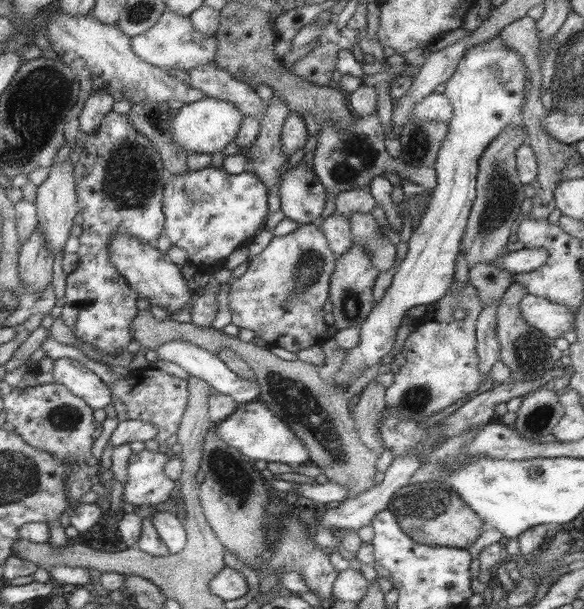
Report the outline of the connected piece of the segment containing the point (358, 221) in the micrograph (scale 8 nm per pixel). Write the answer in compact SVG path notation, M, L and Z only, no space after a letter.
M353 212L348 220L352 243L367 249L367 257L378 273L387 271L389 268L395 271L397 249L388 241L386 235L380 235L381 227L377 225L373 216L370 213Z

